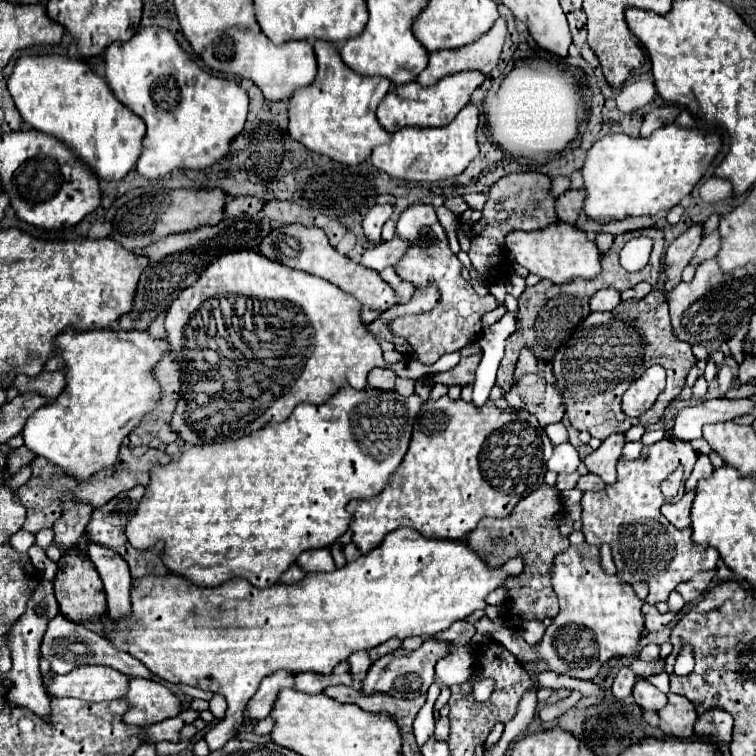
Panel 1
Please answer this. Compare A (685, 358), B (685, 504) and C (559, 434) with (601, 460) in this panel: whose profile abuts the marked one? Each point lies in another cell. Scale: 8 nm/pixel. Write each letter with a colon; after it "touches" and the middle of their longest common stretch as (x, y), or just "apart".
A: touches (613, 433)
B: apart
C: apart

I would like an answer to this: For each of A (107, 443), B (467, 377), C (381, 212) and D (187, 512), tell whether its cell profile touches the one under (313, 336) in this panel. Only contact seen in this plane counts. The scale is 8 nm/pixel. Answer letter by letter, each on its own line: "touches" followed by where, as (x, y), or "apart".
A: touches (167, 343)
B: touches (447, 370)
C: apart
D: touches (280, 421)

